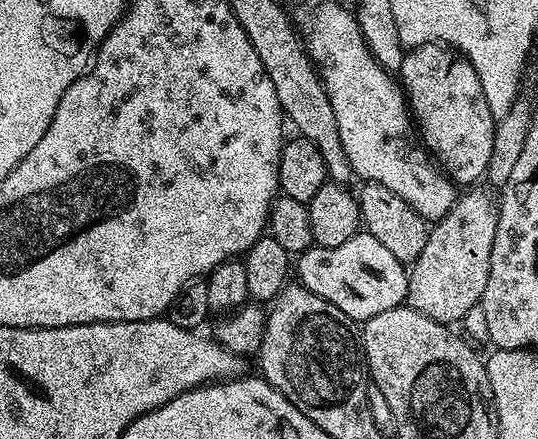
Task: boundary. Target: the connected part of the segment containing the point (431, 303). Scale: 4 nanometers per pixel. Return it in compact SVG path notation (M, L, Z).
M467 190L440 220L430 225L425 250L410 265L406 303L421 314L448 326L480 307L489 282L493 238L497 234L499 205L487 192Z

